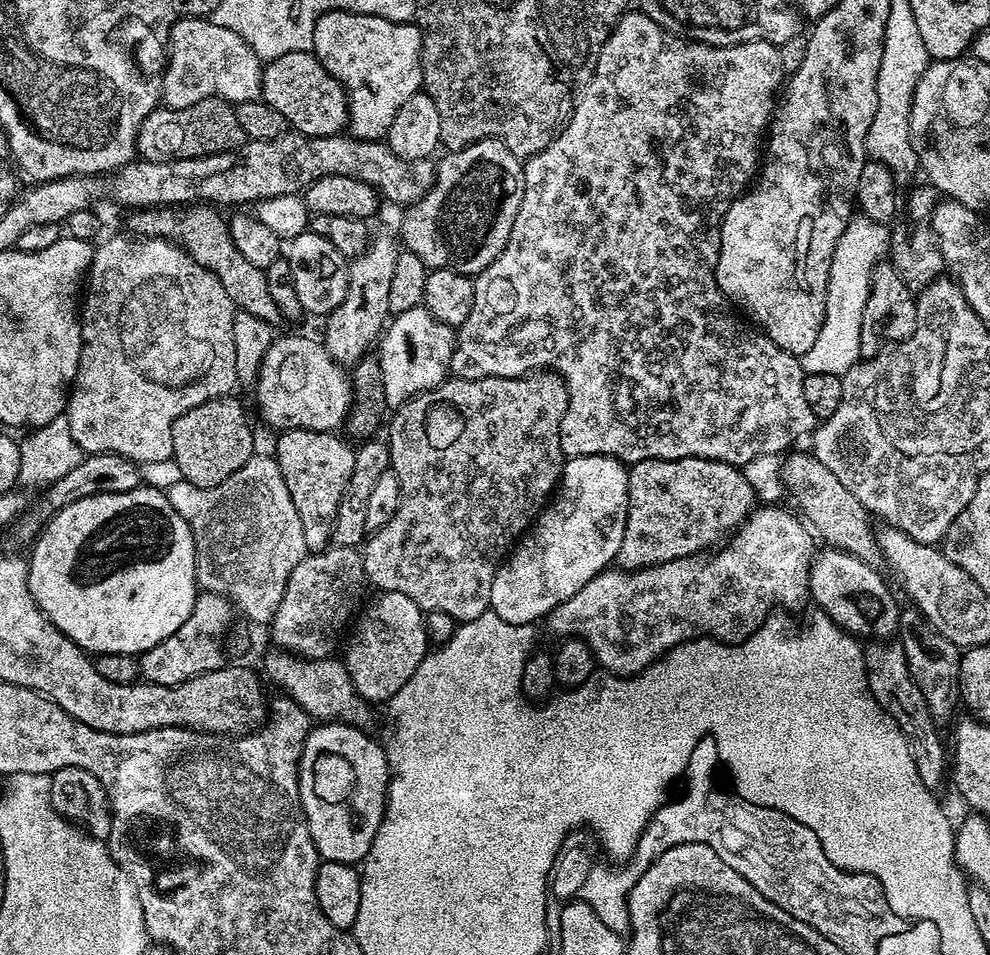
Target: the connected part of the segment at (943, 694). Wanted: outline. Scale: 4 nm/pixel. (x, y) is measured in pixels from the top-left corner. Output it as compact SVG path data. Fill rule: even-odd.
M905 607L899 618L896 631L898 642L906 654L907 669L918 690L926 699L927 709L930 710L931 720L938 728L949 724L955 717L954 710L960 704L960 654L961 649L949 639L942 638L934 631L915 607Z

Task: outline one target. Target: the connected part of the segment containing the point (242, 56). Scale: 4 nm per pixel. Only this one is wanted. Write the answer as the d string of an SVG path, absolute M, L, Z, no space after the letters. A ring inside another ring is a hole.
M189 18L172 25L168 63L164 70L164 81L160 87L162 104L165 108L185 108L194 106L194 102L202 102L206 98L216 96L233 105L247 100L259 100L260 74L262 61L254 54L254 50L234 30L226 30L226 26L218 26L211 18Z

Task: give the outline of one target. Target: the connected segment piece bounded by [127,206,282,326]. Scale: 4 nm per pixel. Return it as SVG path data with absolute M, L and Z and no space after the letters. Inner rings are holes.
M161 206L138 210L129 215L132 217L128 220L127 231L140 238L171 240L180 245L192 255L194 262L198 262L220 279L226 294L230 294L233 305L239 311L254 314L254 318L262 318L270 325L279 325L282 317L278 306L274 306L274 298L270 298L270 290L266 290L264 269L254 266L254 262L246 262L246 258L238 254L238 246L234 246L228 229L228 220L216 212L219 211L212 206L188 206L183 210Z

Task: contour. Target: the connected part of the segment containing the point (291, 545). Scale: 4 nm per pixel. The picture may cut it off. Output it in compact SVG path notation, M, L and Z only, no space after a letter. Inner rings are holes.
M254 454L246 465L239 467L225 482L214 487L194 486L181 478L166 491L168 501L190 526L194 538L197 585L205 592L228 597L229 603L248 619L264 626L269 625L281 605L286 582L298 563L309 553L302 520L275 457Z

